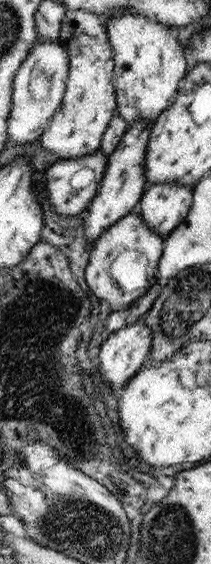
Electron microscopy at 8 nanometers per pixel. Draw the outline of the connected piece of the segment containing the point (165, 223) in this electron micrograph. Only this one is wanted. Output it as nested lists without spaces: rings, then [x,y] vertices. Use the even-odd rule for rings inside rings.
[[[178,182],[148,186],[139,206],[142,221],[155,234],[166,238],[188,218],[193,194],[194,185],[182,186]]]

